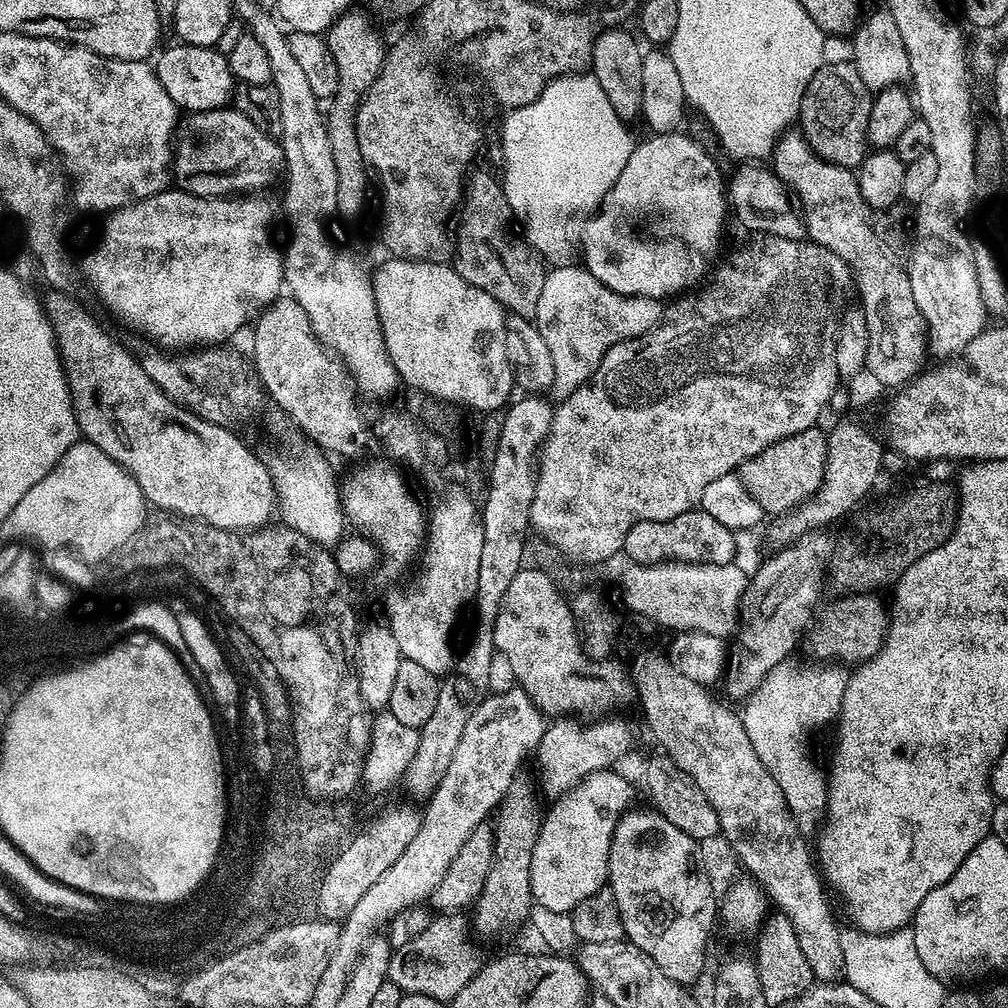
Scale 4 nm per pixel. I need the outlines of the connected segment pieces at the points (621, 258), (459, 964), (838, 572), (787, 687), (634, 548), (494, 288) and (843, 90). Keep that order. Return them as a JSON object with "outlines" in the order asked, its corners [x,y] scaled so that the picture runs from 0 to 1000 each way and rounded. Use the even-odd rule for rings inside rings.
{"outlines":[[[[664,129],[661,132],[647,133],[644,139],[639,139],[628,146],[625,153],[625,161],[613,173],[613,181],[601,192],[601,196],[595,201],[595,207],[590,214],[584,218],[579,226],[579,237],[577,239],[577,262],[583,267],[593,280],[597,280],[605,288],[609,288],[618,294],[640,294],[658,299],[662,296],[670,295],[672,292],[682,291],[689,287],[703,273],[704,263],[711,257],[710,249],[714,246],[714,229],[718,226],[718,206],[720,210],[720,179],[714,176],[714,167],[706,160],[706,155],[690,139],[686,139],[683,135],[678,135],[675,131]]],[[[442,907],[438,912],[428,912],[418,925],[412,926],[403,937],[390,943],[385,959],[386,975],[404,986],[419,986],[432,992],[445,995],[453,988],[454,983],[476,964],[480,949],[470,938],[458,938],[456,925],[458,923],[457,908]]],[[[913,480],[894,492],[883,493],[878,500],[854,503],[844,513],[845,521],[829,536],[825,556],[823,552],[819,560],[820,578],[825,578],[829,589],[869,589],[872,583],[884,584],[911,554],[942,534],[949,503],[949,489],[940,480]]],[[[791,653],[772,657],[739,693],[735,714],[752,754],[772,776],[781,799],[794,812],[820,801],[820,769],[804,751],[806,729],[831,711],[842,668],[825,659],[797,659]]],[[[688,506],[673,510],[673,514],[665,514],[657,518],[633,518],[625,522],[625,530],[621,530],[621,538],[617,545],[618,551],[624,552],[628,561],[657,560],[672,557],[677,560],[724,560],[729,554],[729,531],[716,518],[706,514],[704,510]]],[[[484,171],[467,172],[458,196],[456,227],[451,227],[450,265],[466,284],[482,288],[507,313],[531,318],[534,296],[538,296],[538,280],[542,263],[534,251],[514,229],[508,205],[500,191],[500,184]]],[[[819,62],[808,77],[804,77],[794,102],[792,127],[811,155],[824,163],[848,169],[859,154],[866,92],[862,91],[859,81],[855,81],[848,63],[840,63]]]]}

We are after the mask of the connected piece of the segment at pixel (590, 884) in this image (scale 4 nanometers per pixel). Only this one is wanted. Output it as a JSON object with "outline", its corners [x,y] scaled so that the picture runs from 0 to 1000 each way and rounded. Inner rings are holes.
{"outline":[[[611,765],[590,766],[577,772],[557,789],[560,791],[548,803],[545,801],[541,805],[534,835],[530,839],[530,851],[526,851],[526,883],[531,896],[542,899],[545,903],[566,907],[569,899],[577,895],[577,891],[585,891],[585,887],[602,878],[607,828],[615,811],[628,797],[627,782],[623,779],[622,772]]]}

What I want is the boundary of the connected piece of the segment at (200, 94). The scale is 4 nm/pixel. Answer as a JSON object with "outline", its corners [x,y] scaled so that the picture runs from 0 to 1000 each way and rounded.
{"outline":[[[182,42],[172,45],[172,48],[165,49],[163,53],[160,51],[154,57],[153,66],[157,81],[161,81],[161,89],[169,93],[176,108],[189,113],[223,106],[232,95],[232,76],[226,64],[226,58],[215,48],[192,46]]]}

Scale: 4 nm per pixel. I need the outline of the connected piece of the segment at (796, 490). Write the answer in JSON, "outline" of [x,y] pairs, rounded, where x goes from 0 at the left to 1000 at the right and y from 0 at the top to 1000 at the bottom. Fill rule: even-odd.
{"outline":[[[813,424],[801,425],[776,435],[734,461],[732,471],[740,490],[756,502],[759,510],[780,510],[813,484],[821,445],[821,434],[813,428]]]}

